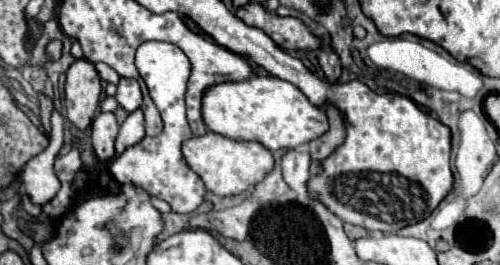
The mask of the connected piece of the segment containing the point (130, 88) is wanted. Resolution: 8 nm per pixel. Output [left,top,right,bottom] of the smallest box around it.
[116,79,142,113]

